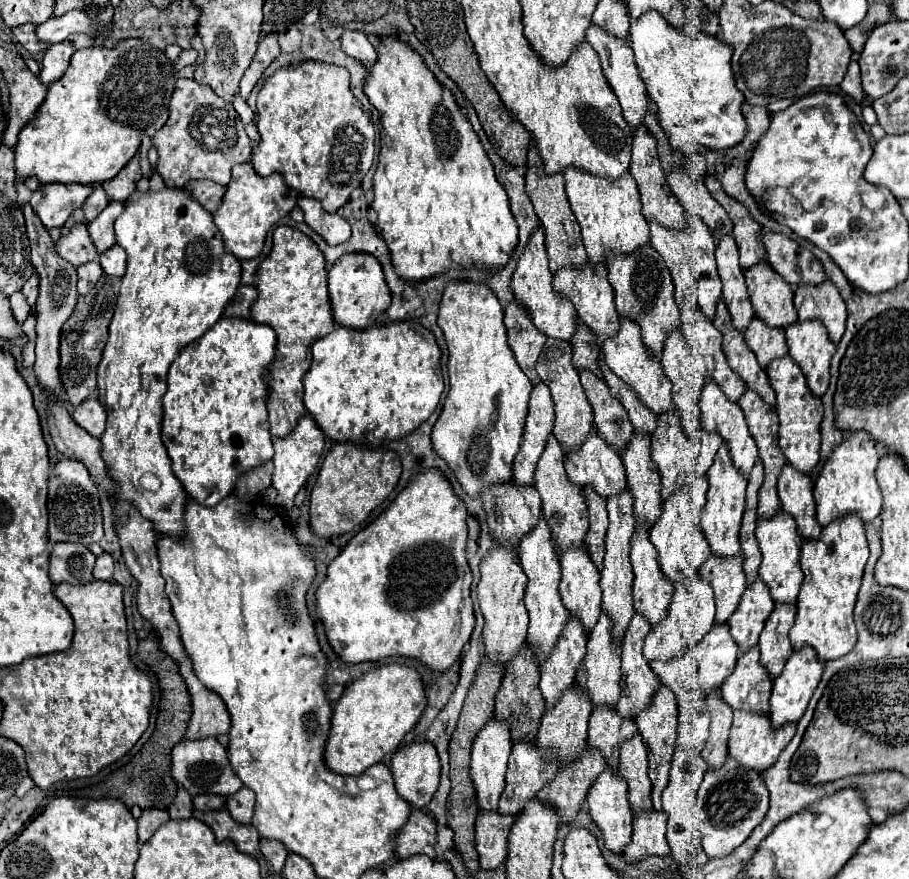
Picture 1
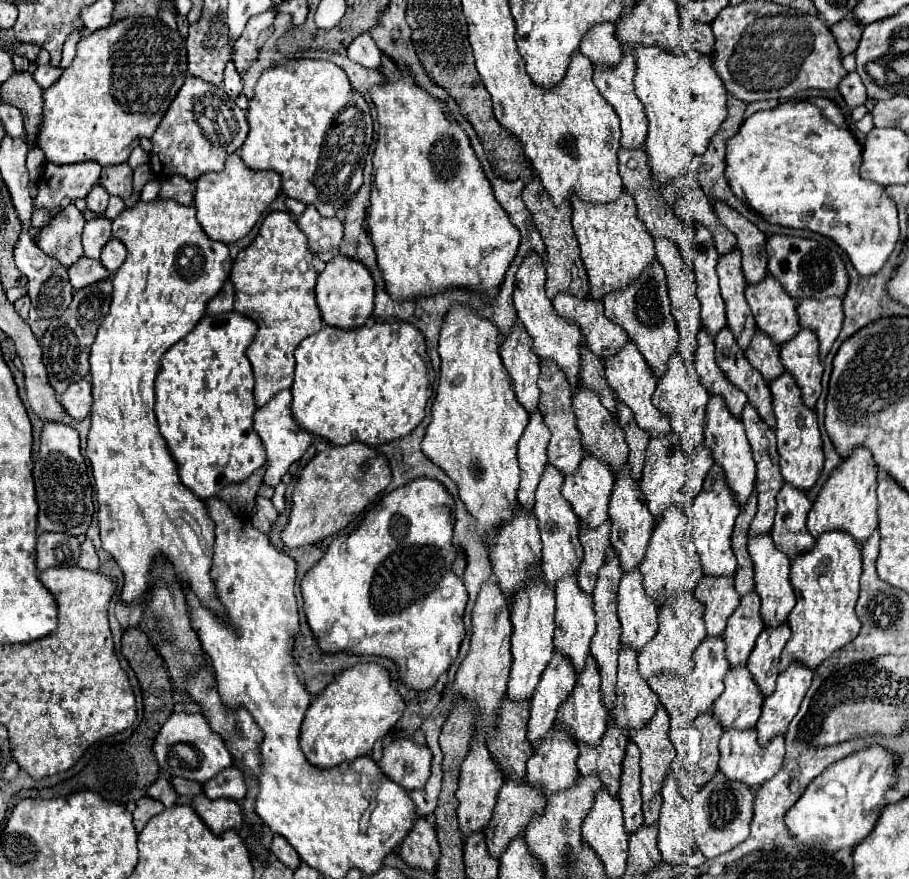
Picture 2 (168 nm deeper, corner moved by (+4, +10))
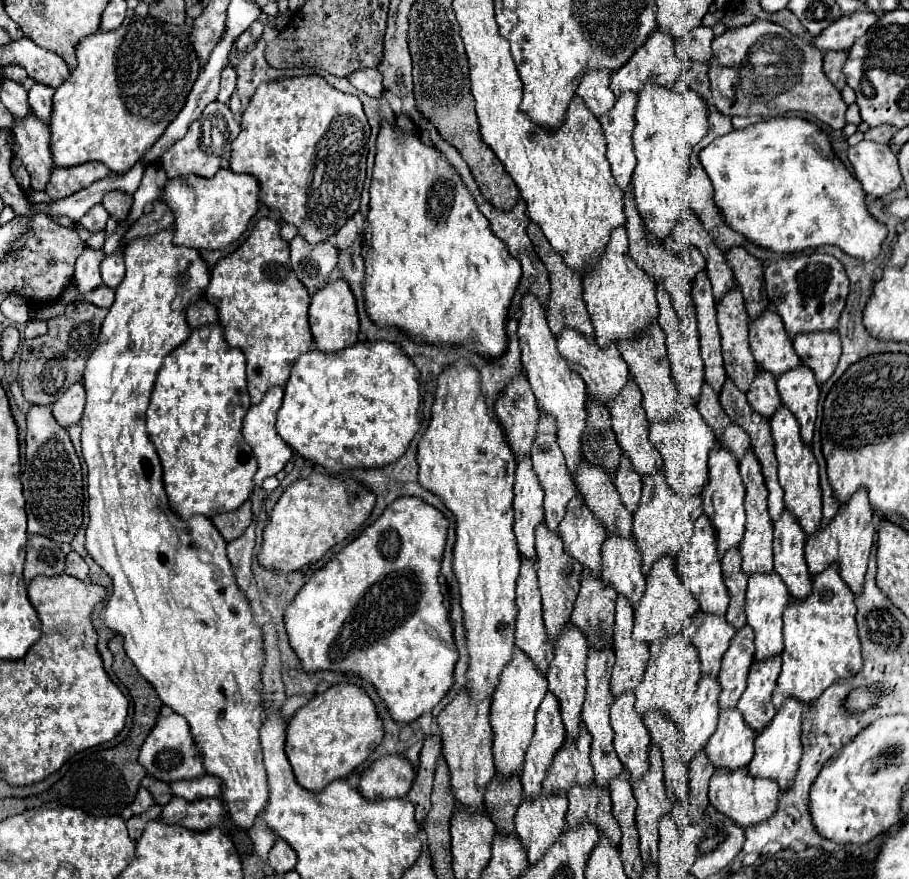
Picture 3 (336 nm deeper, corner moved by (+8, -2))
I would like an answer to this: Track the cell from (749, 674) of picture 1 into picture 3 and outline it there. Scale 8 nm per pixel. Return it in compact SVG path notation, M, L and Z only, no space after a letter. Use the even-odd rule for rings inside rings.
M736 709L720 711L720 721L716 733L706 745L706 755L716 769L738 771L748 767L754 755L756 733L746 727L742 713Z

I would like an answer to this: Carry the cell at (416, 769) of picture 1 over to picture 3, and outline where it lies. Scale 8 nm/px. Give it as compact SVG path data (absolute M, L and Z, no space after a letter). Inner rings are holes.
M386 755L374 761L360 777L358 791L368 801L406 797L414 781L414 767L402 755Z

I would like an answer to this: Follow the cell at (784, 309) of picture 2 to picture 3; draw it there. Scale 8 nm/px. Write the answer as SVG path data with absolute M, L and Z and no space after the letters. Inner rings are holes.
M766 311L750 323L750 351L756 365L774 377L800 365L800 357L784 331L784 323L774 311Z

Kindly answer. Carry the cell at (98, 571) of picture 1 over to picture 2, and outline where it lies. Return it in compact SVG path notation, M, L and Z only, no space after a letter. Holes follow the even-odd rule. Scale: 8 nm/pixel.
M90 539L82 543L82 555L78 559L78 567L80 569L98 569L98 553Z

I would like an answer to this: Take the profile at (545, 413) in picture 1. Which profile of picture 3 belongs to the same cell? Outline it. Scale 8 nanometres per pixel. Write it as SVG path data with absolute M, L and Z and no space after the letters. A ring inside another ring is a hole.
M530 457L520 459L516 465L514 481L514 535L518 541L518 551L524 559L536 561L534 551L534 531L544 519L542 507L544 491L532 473Z

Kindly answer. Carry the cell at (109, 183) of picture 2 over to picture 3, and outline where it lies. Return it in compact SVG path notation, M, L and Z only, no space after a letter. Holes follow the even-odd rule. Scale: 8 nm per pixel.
M110 191L110 193L104 195L102 205L110 213L110 217L114 217L118 223L124 223L128 219L128 215L130 215L132 195L126 195L122 191Z

